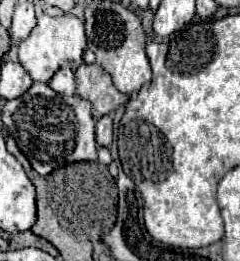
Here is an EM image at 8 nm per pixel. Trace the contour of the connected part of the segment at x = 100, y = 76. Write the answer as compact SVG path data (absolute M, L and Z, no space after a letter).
M79 65L75 71L77 81L77 95L91 101L93 119L101 119L103 115L113 113L119 105L127 103L127 95L117 91L109 73L103 71L99 65Z

